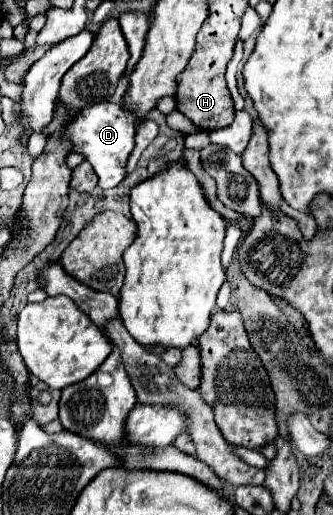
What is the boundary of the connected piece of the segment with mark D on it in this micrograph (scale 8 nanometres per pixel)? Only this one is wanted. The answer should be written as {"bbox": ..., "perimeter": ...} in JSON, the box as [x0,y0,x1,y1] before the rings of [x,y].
{"bbox":[63,102,135,190],"perimeter":[[[99,102],[93,106],[83,108],[75,120],[67,126],[63,142],[71,142],[73,152],[85,156],[85,160],[93,166],[95,174],[99,176],[99,188],[109,190],[115,188],[125,178],[125,162],[135,146],[135,118],[123,112],[121,104]]]}

